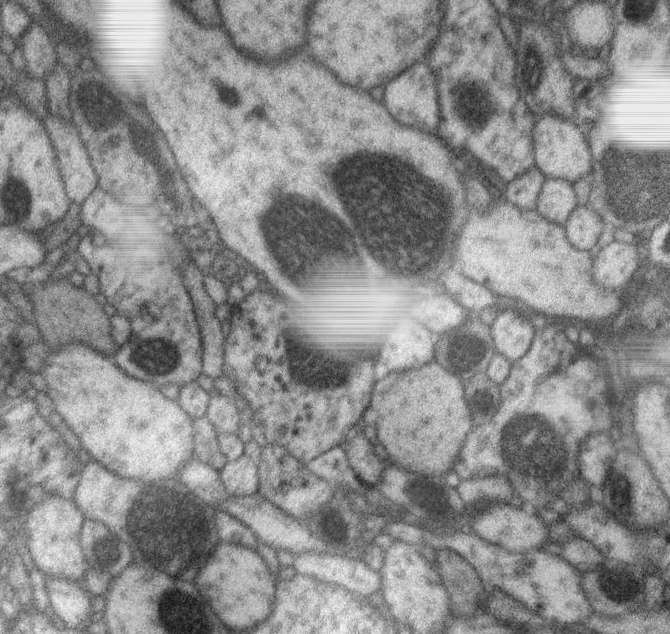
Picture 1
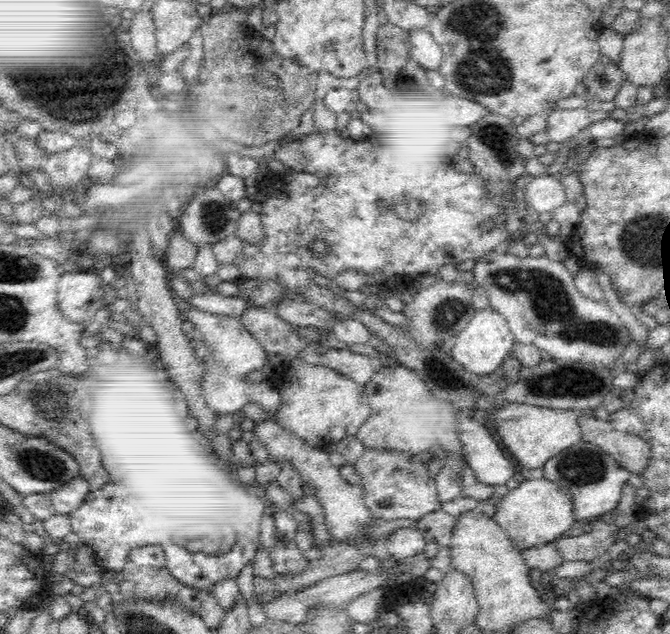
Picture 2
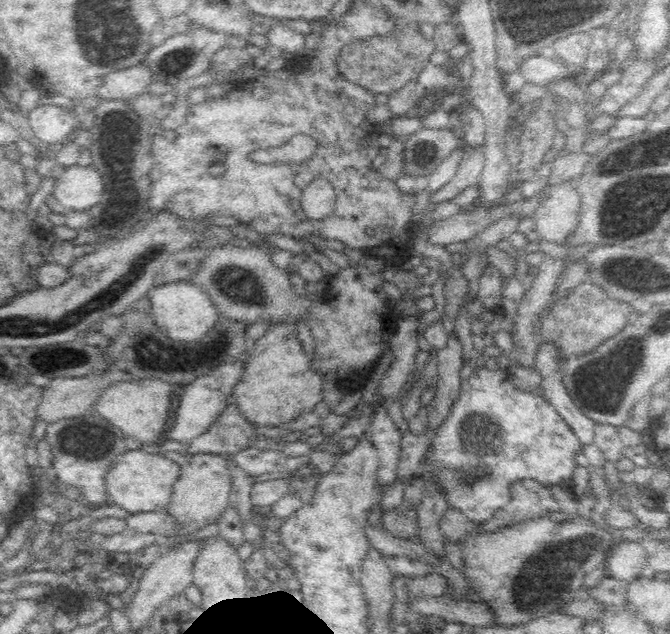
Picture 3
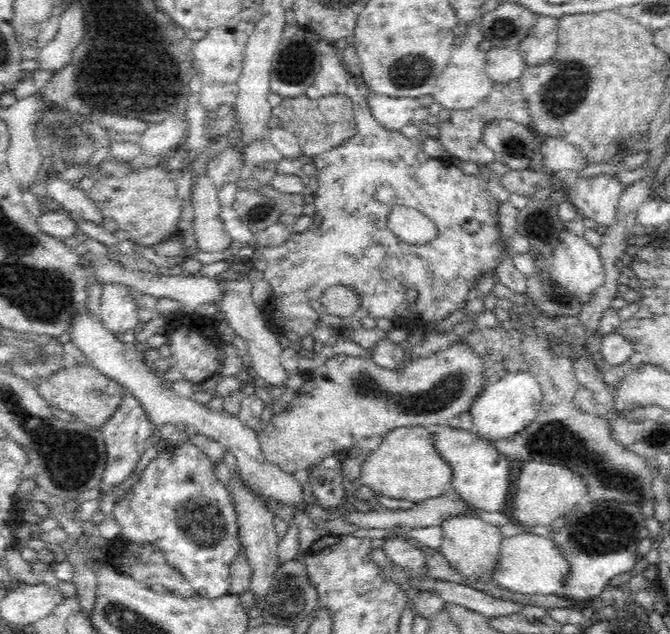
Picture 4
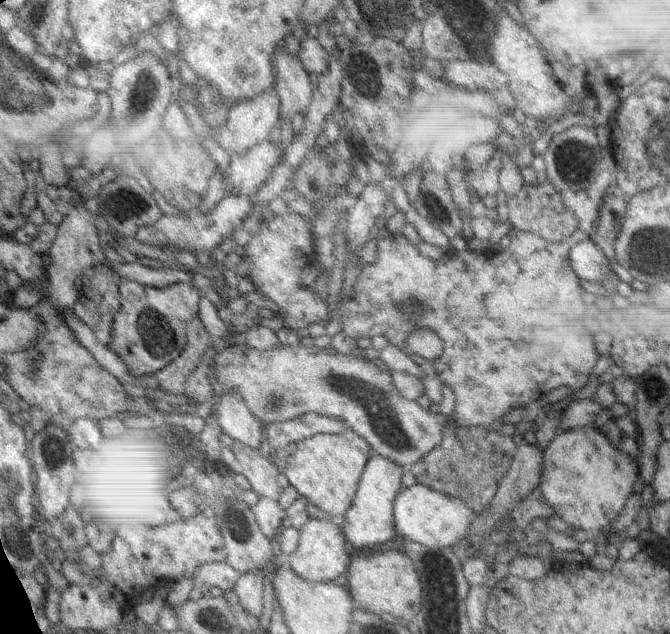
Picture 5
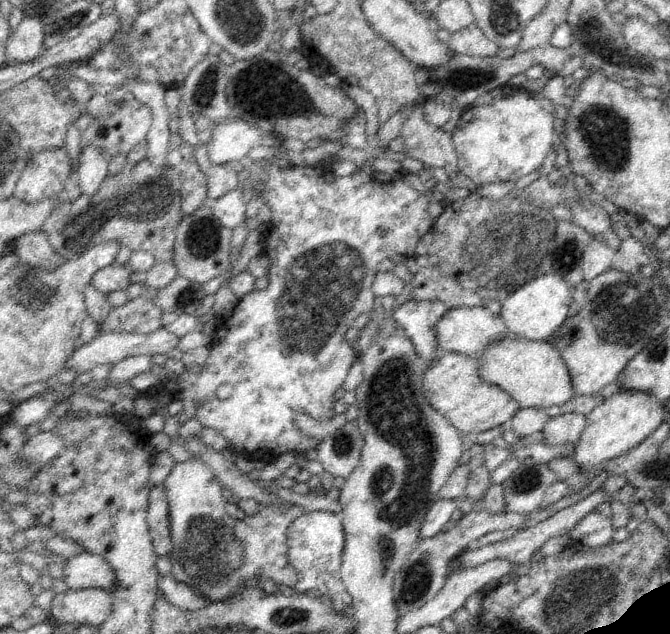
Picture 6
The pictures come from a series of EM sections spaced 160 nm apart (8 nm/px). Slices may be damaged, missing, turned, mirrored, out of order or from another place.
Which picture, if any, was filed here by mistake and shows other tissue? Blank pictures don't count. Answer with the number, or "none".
1

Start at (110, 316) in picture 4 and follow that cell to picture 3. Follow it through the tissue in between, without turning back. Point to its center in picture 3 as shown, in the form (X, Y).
(555, 217)

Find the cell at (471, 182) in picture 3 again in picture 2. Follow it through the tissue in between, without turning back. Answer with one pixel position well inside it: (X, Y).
(180, 255)

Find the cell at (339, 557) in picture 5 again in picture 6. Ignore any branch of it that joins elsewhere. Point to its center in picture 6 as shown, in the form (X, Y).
(534, 374)

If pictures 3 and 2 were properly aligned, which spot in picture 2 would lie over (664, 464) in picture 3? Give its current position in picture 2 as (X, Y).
(6, 542)

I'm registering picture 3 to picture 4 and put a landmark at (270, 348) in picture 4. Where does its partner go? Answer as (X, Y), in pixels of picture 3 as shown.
(417, 287)

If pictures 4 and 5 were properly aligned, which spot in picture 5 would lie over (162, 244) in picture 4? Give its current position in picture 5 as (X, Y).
(358, 145)

